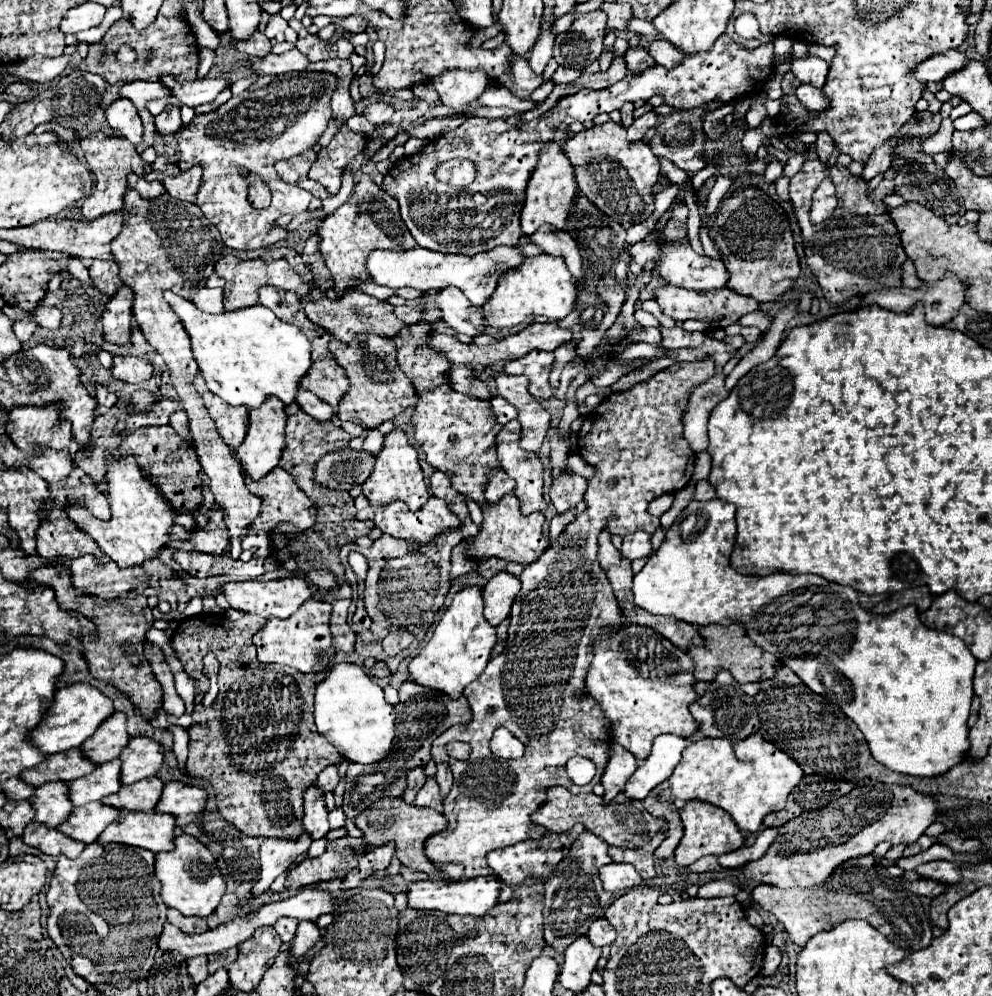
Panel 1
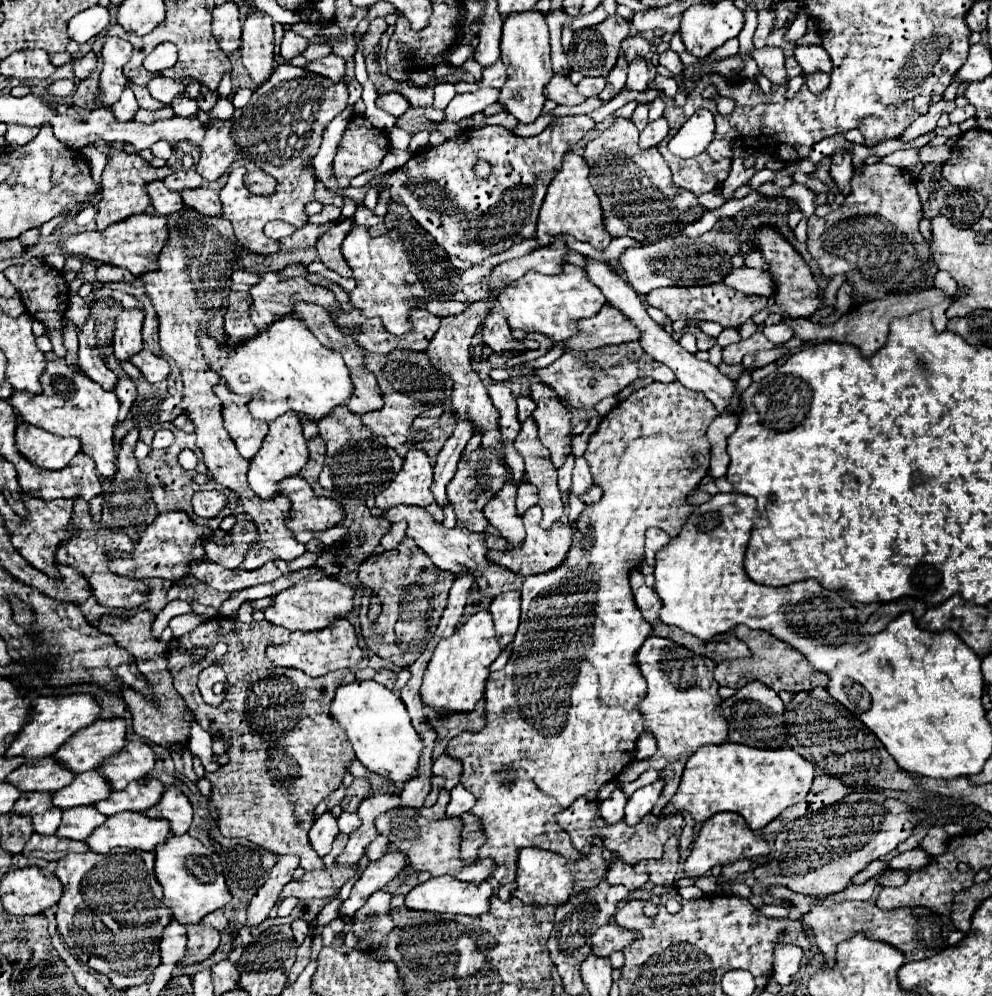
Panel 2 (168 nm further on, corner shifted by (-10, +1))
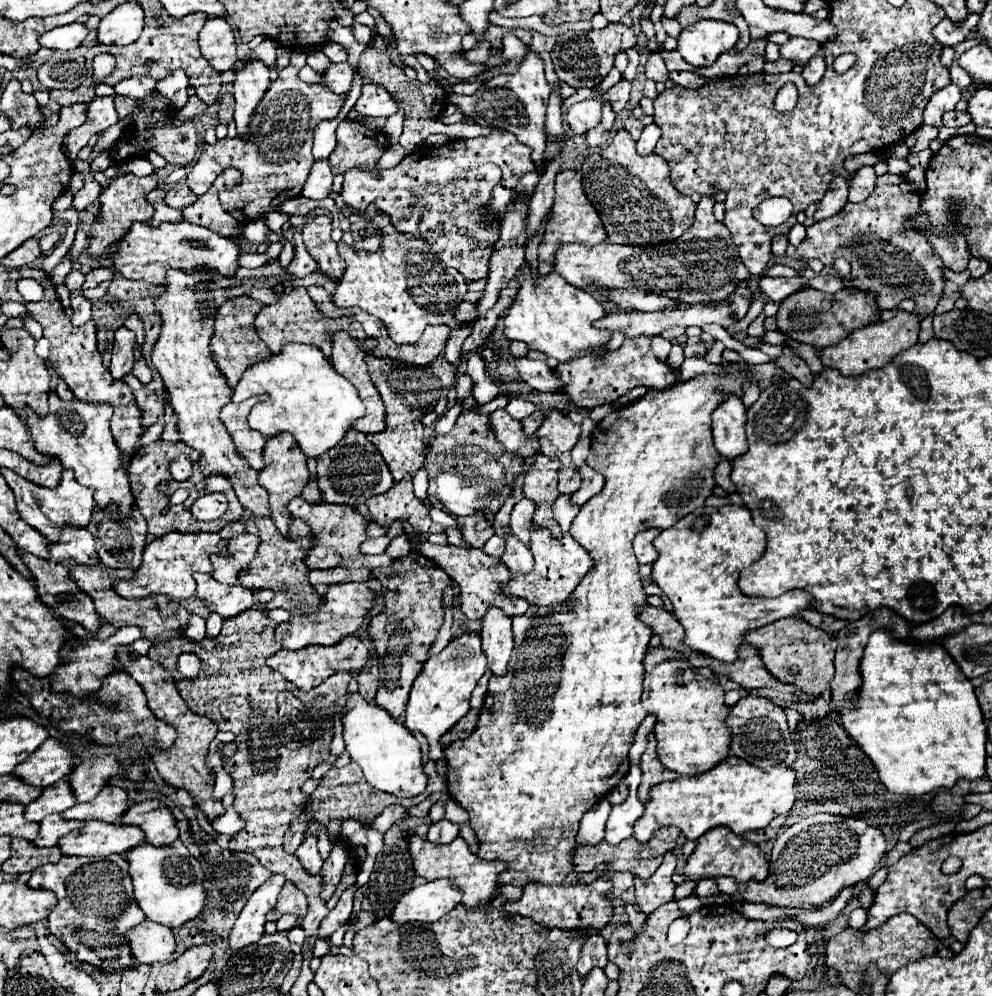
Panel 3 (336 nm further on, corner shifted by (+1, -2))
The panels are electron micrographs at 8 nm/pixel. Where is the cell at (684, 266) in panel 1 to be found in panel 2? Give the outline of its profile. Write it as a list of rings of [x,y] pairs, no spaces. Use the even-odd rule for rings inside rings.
[[[732,268],[724,278],[722,284],[744,294],[758,294],[758,296],[772,296],[774,284],[772,278],[762,270],[752,268]]]

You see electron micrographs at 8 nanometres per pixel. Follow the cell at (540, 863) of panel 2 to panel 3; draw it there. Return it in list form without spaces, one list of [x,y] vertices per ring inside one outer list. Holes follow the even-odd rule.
[[[599,877],[589,885],[539,885],[529,883],[523,887],[525,893],[519,901],[507,901],[505,911],[511,915],[531,917],[533,921],[541,923],[545,929],[561,929],[571,935],[591,935],[599,933],[603,927],[611,923],[613,917],[613,903],[607,899],[607,893],[613,889],[609,877]]]

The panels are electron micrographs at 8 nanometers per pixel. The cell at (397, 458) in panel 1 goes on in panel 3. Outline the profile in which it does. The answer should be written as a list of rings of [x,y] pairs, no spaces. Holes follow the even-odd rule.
[[[405,475],[405,479],[395,483],[385,495],[369,499],[367,507],[371,519],[381,527],[389,527],[393,521],[409,521],[419,533],[427,533],[431,527],[427,507],[413,495],[411,475]]]

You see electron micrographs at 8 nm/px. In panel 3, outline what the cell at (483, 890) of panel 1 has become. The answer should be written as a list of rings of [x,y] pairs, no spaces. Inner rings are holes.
[[[441,878],[426,882],[409,890],[397,907],[391,919],[399,925],[403,923],[433,923],[443,915],[453,911],[463,897],[463,891],[449,881]]]

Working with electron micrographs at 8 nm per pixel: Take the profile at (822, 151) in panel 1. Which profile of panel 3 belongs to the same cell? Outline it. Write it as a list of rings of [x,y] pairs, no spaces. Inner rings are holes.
[[[833,179],[833,183],[829,185],[829,191],[819,201],[813,217],[817,221],[821,221],[821,219],[827,219],[827,217],[833,217],[835,213],[839,213],[847,203],[847,189],[849,189],[849,185],[845,179]]]

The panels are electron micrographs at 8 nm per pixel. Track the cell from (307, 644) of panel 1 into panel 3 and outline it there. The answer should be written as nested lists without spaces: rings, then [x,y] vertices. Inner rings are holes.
[[[345,637],[337,647],[305,647],[301,651],[289,651],[289,653],[275,653],[267,659],[267,665],[275,671],[279,671],[287,681],[291,681],[301,691],[311,691],[313,687],[321,685],[327,677],[339,673],[339,671],[361,671],[371,657],[371,645],[361,641],[359,637]]]

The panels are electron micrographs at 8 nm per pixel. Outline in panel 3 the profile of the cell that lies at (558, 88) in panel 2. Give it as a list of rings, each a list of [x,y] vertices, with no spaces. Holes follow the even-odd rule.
[[[589,99],[589,101],[575,103],[569,107],[565,117],[575,135],[585,135],[589,129],[601,123],[601,101]]]

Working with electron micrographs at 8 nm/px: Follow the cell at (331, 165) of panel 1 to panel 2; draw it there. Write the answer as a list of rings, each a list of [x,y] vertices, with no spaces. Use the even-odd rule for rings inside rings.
[[[354,116],[344,130],[338,154],[332,164],[334,178],[338,180],[340,190],[350,188],[350,180],[354,176],[378,168],[386,154],[386,134],[372,126],[364,116]]]

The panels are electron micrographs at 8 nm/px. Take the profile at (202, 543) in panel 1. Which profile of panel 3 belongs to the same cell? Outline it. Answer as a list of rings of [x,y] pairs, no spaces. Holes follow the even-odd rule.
[[[243,533],[239,537],[233,537],[229,541],[229,555],[213,555],[213,577],[219,581],[219,583],[225,583],[225,585],[237,585],[239,583],[239,573],[241,571],[247,571],[251,567],[251,561],[257,557],[257,547],[259,547],[261,539],[257,535],[251,535],[251,533]]]

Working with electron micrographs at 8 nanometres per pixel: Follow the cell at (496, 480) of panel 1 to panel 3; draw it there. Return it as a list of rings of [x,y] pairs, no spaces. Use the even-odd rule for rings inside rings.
[[[521,499],[511,513],[511,531],[513,535],[525,545],[531,545],[531,523],[533,523],[533,511],[535,511],[535,503],[529,499]]]

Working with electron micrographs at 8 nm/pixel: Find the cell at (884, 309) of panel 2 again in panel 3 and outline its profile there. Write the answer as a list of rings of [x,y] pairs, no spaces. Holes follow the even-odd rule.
[[[897,313],[891,321],[879,321],[875,325],[863,327],[859,331],[853,331],[847,339],[833,347],[823,349],[823,365],[837,369],[841,375],[861,375],[867,369],[879,369],[885,367],[897,353],[917,345],[917,335],[919,335],[919,317],[915,313]]]

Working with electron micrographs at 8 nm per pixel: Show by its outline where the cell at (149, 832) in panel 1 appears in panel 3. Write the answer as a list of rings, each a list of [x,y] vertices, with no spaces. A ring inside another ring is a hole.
[[[85,823],[81,829],[63,835],[57,847],[67,857],[107,857],[125,853],[139,843],[145,843],[139,827],[121,827],[111,823]]]

